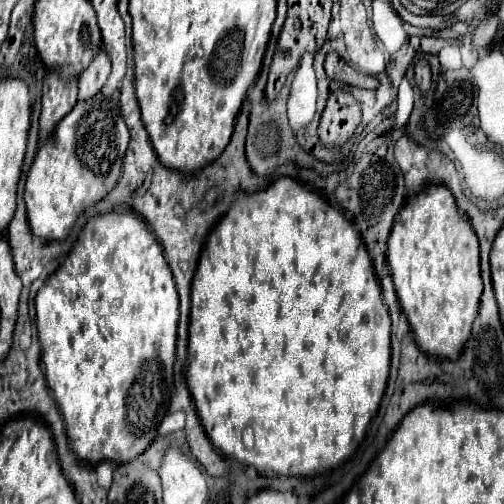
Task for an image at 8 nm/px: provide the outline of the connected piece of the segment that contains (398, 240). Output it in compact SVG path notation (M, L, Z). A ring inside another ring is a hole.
M429 183L429 187L417 191L413 197L405 201L401 207L395 227L389 235L389 251L387 263L395 283L397 299L401 309L409 321L411 331L415 333L417 345L431 357L437 359L457 359L465 341L469 339L469 331L473 319L479 311L479 297L483 291L481 275L479 275L479 241L469 223L469 219L457 213L457 203L453 193L441 183Z

